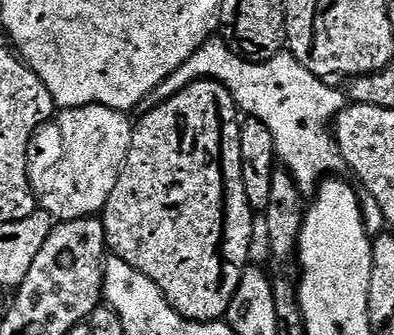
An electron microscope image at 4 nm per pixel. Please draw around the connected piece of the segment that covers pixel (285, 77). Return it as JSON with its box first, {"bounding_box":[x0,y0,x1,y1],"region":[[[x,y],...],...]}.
{"bounding_box":[147,38,346,196],"region":[[[223,38],[207,39],[181,67],[174,69],[148,94],[147,106],[162,105],[174,97],[174,93],[198,79],[214,79],[223,83],[245,116],[262,121],[266,129],[270,129],[276,158],[283,170],[290,172],[300,186],[301,196],[311,196],[323,180],[344,167],[332,122],[346,106],[345,92],[335,91],[331,82],[314,77],[314,73],[303,67],[291,53],[281,53],[265,63],[249,63],[240,58]]]}

